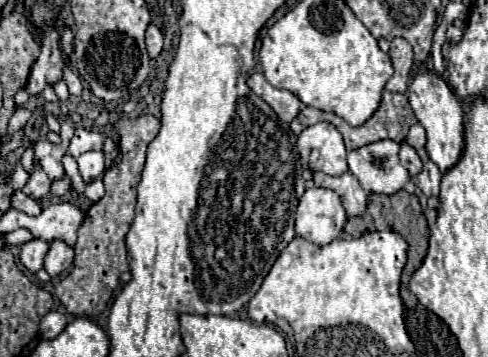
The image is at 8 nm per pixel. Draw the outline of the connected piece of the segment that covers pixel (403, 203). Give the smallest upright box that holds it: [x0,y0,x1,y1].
[367,190,430,310]

